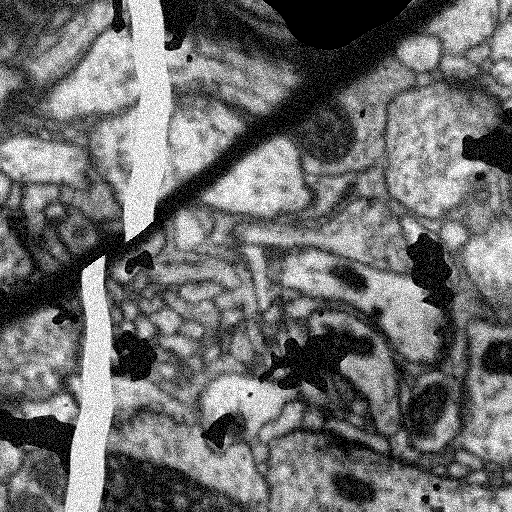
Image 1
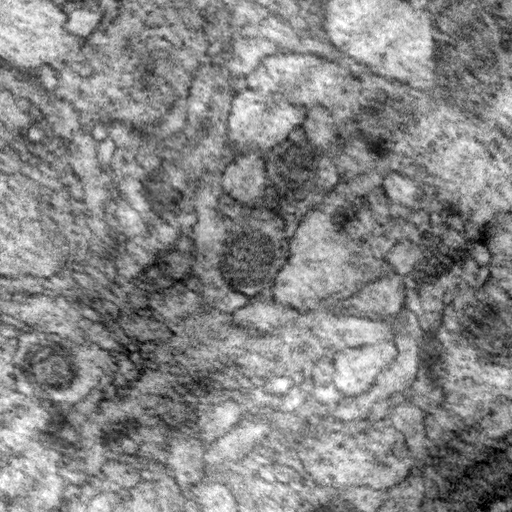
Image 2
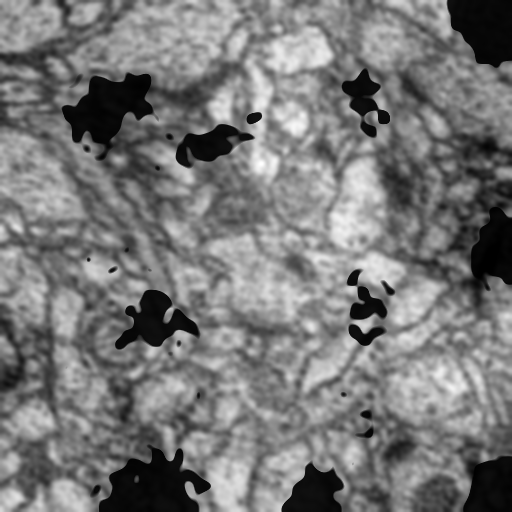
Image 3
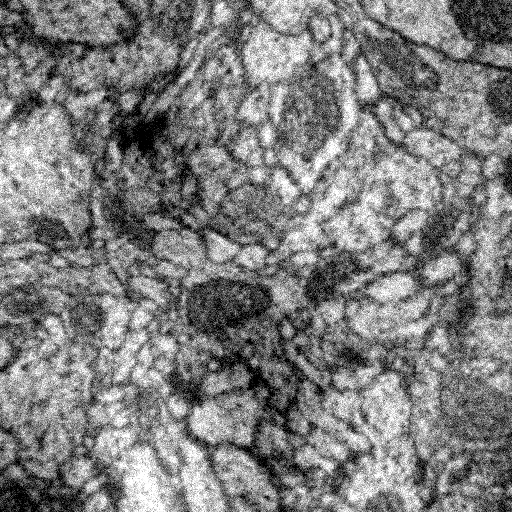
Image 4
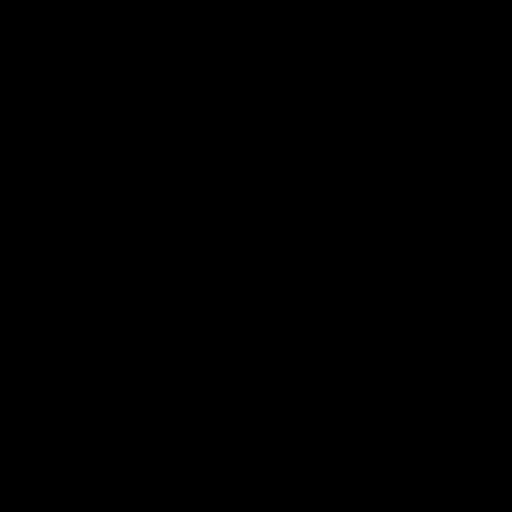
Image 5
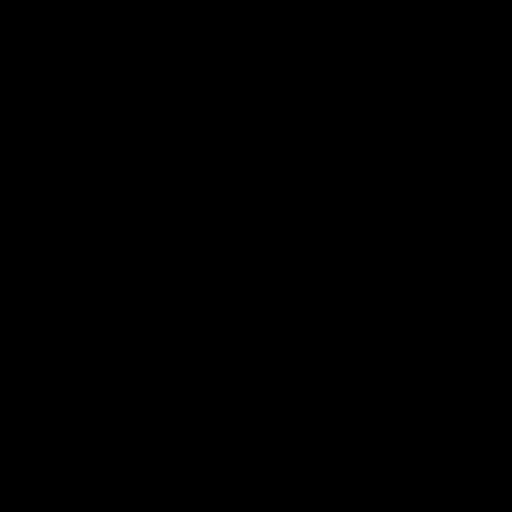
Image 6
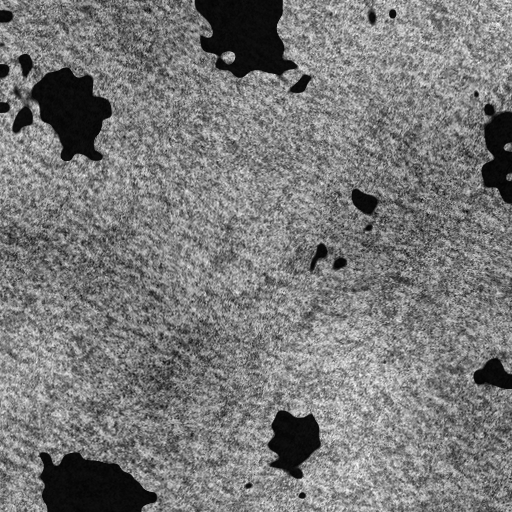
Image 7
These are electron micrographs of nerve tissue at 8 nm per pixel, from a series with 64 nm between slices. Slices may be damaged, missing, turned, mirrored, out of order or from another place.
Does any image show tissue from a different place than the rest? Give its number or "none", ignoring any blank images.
1

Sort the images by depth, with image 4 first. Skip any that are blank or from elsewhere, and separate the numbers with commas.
4, 7, 2, 3

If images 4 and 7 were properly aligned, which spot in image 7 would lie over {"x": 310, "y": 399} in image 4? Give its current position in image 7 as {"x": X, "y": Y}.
{"x": 271, "y": 410}

